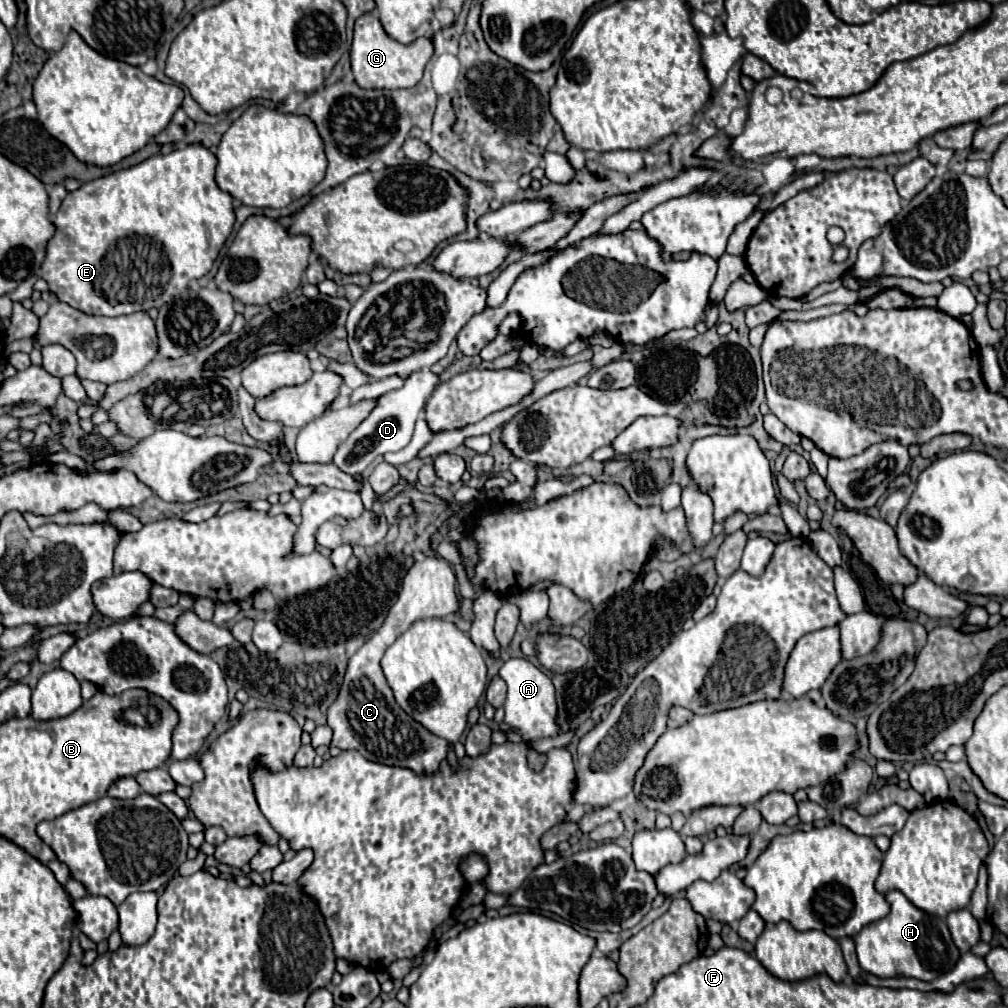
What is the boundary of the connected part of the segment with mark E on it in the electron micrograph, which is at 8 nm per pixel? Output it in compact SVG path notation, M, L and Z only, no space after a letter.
M191 144L185 148L179 148L171 154L157 154L147 158L145 162L131 166L127 170L119 170L113 172L105 178L97 178L93 182L85 182L79 190L69 192L67 200L63 200L59 212L53 218L53 224L57 226L55 236L51 238L49 246L47 246L47 256L41 268L41 278L49 284L49 290L65 304L69 304L71 308L77 308L89 316L127 316L133 312L147 312L151 308L161 308L163 304L167 304L169 300L177 298L183 290L187 290L191 280L199 280L201 276L205 276L215 258L219 256L219 250L223 248L225 240L229 238L233 224L235 224L235 212L233 212L233 198L219 190L219 186L215 184L215 166L217 166L217 158L201 144Z

